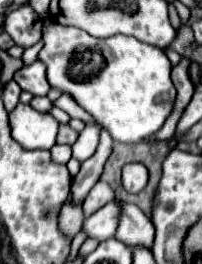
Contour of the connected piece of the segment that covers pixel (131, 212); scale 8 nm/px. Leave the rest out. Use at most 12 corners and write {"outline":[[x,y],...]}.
{"outline":[[118,198],[116,238],[152,248],[154,224],[136,204]]}

